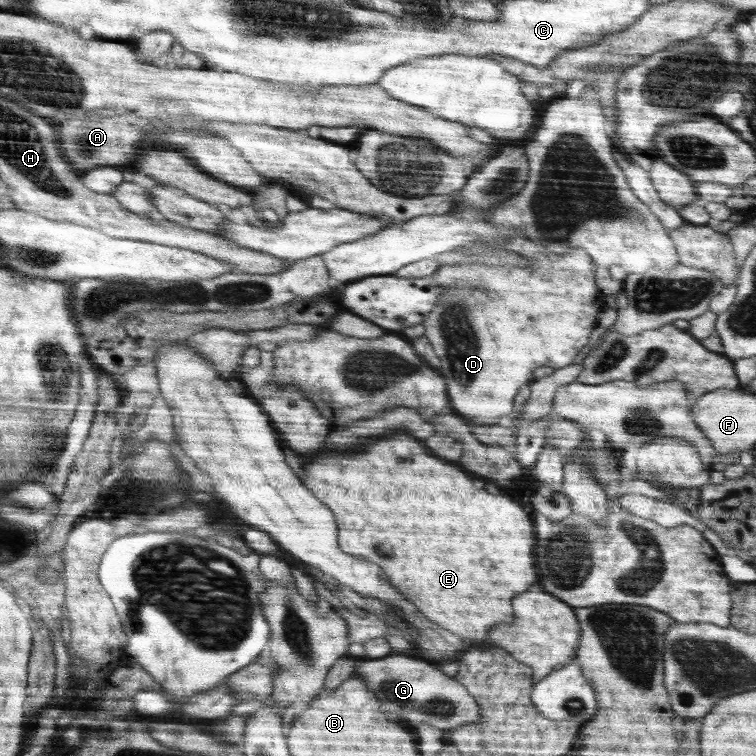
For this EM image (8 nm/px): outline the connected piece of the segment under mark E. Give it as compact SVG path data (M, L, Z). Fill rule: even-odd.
M406 434L366 444L358 454L322 454L302 463L302 481L334 510L334 518L342 526L342 530L337 530L337 538L342 536L338 538L342 540L342 550L378 562L390 584L428 620L478 647L492 646L487 640L492 626L514 622L512 598L526 592L538 580L534 554L530 554L536 546L534 526L516 502L476 490L474 480L466 472L430 456L424 446Z

